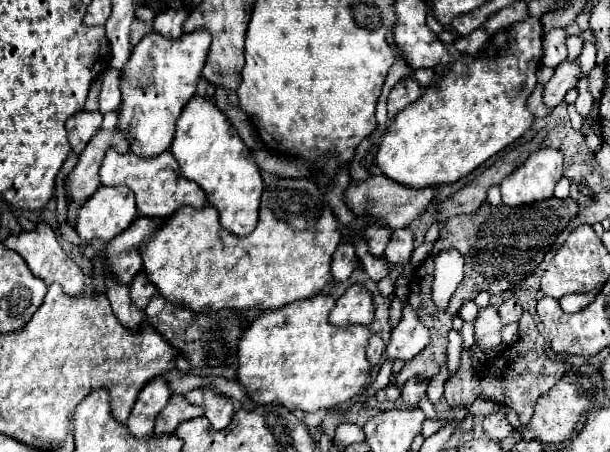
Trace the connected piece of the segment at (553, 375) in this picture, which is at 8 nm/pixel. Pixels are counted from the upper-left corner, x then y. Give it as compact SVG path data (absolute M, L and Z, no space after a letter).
M523 312L519 320L519 338L503 348L503 352L495 358L489 358L483 366L475 366L471 358L471 348L461 352L459 370L445 382L445 400L451 408L461 408L473 404L475 398L493 400L501 406L507 406L519 414L521 426L527 426L533 416L533 406L541 394L545 394L569 368L571 364L565 360L551 358L543 348L543 338L531 334L527 338L527 324L535 324L529 312Z

